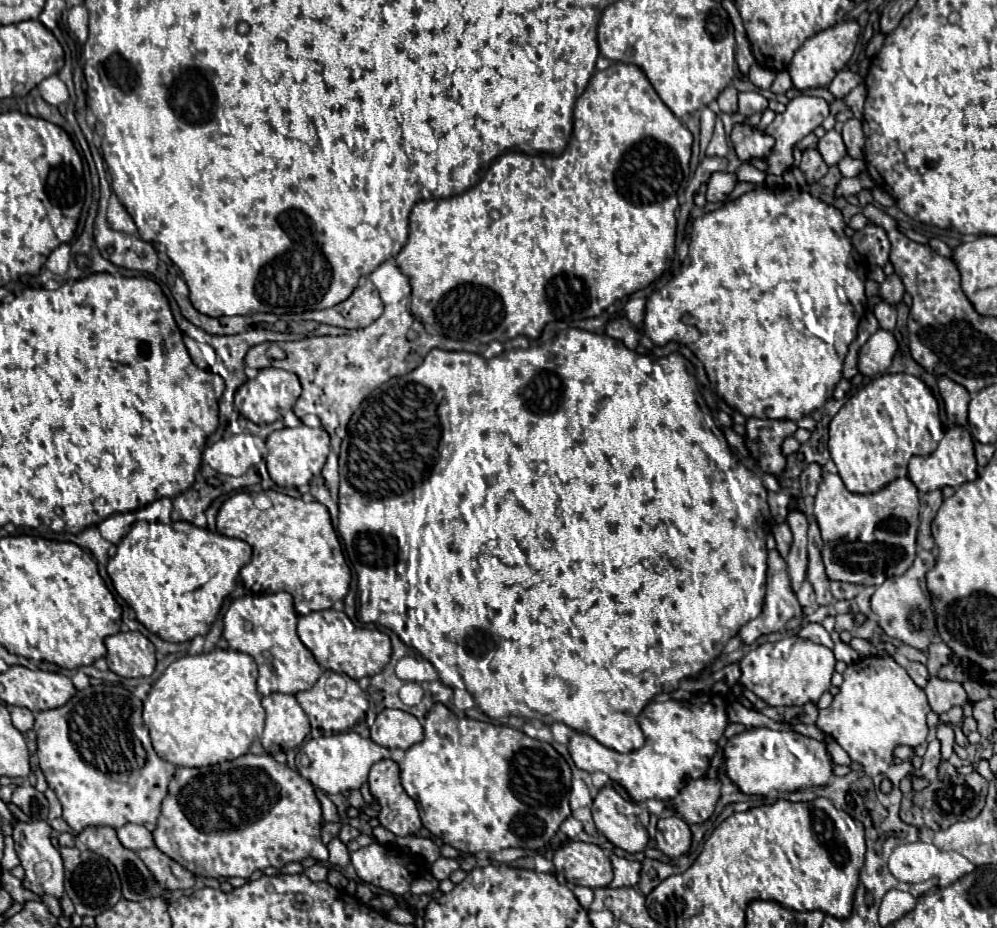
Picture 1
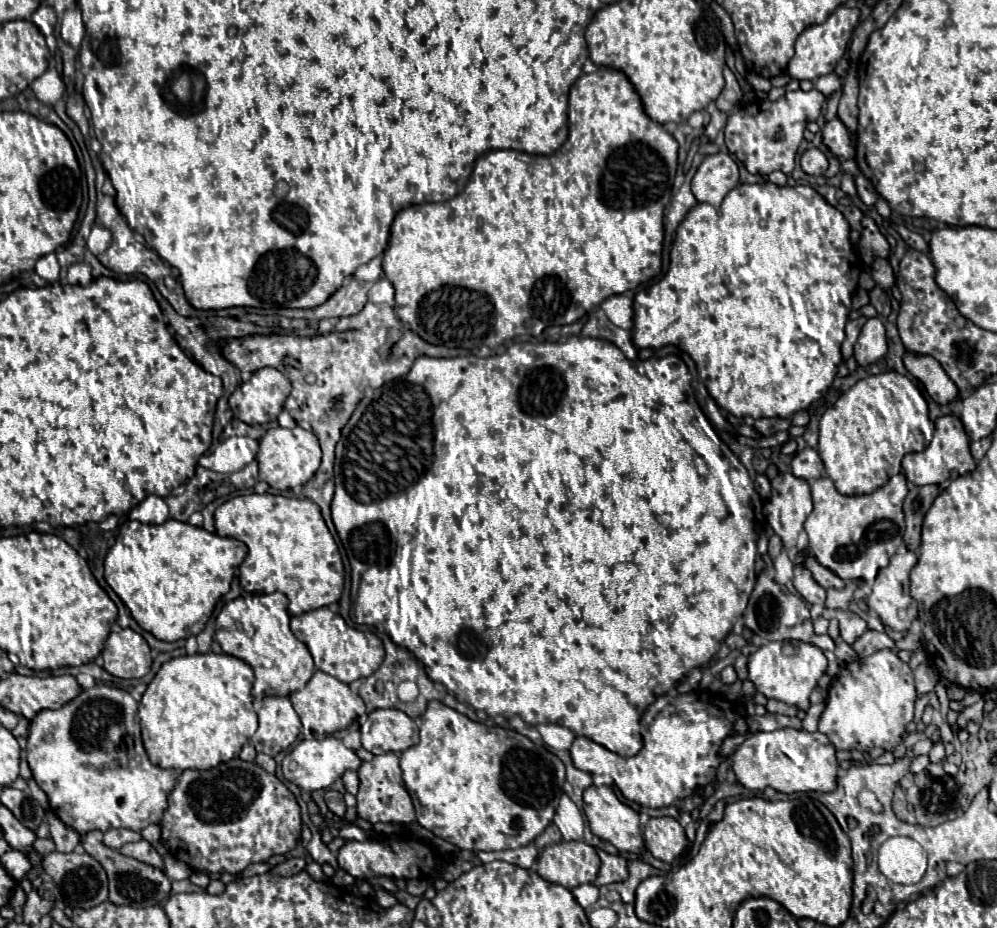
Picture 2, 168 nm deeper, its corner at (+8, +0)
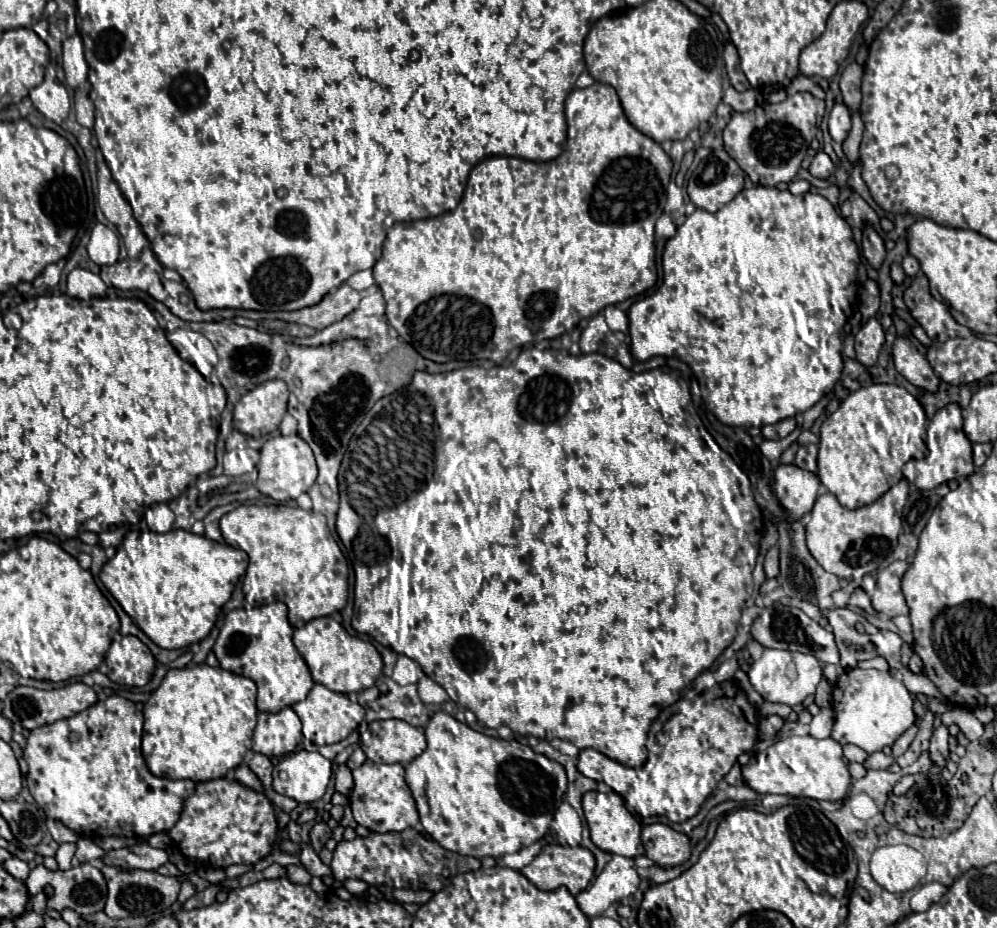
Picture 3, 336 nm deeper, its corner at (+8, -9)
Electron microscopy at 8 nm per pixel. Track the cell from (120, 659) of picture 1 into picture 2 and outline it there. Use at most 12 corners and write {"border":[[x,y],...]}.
{"border":[[134,630],[112,632],[104,670],[118,678],[150,672],[148,642]]}

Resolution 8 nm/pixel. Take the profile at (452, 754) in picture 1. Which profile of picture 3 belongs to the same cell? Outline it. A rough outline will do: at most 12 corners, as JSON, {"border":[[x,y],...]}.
{"border":[[444,711],[406,767],[434,841],[496,859],[546,835],[560,763]]}

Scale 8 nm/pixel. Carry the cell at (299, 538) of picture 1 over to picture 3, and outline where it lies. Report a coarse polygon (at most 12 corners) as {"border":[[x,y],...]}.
{"border":[[240,505],[220,519],[250,557],[252,607],[302,627],[346,605],[324,515]]}

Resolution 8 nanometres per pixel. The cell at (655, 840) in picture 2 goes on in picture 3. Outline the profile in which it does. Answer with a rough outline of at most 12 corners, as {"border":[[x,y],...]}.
{"border":[[646,825],[646,857],[670,869],[690,859],[688,835]]}

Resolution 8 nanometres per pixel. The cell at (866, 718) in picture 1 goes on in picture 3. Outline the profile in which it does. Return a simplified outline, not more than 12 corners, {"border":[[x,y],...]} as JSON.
{"border":[[848,669],[832,691],[840,745],[892,747],[914,701],[892,671]]}

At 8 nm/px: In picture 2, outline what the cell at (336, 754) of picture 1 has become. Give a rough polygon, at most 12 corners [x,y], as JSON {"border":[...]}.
{"border":[[334,736],[302,740],[282,774],[302,790],[330,788],[360,758]]}

